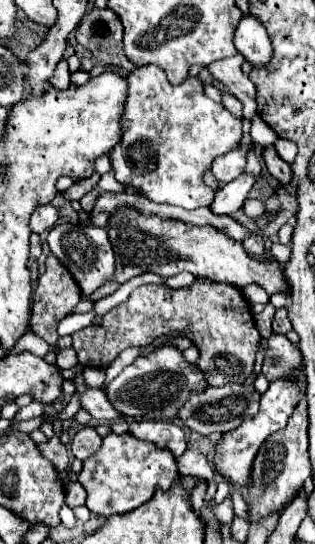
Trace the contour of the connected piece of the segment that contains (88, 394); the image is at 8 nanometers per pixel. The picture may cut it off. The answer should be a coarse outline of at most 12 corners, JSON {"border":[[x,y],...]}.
{"border":[[75,373],[75,393],[81,407],[99,423],[117,423],[121,413],[111,409],[103,389],[87,387]]}

